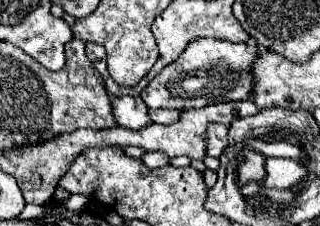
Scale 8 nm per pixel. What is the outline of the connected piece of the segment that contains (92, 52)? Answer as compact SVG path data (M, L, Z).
M86 43L86 55L92 61L94 69L102 77L108 77L108 73L106 73L106 51L100 49L100 45L96 45L96 43Z

